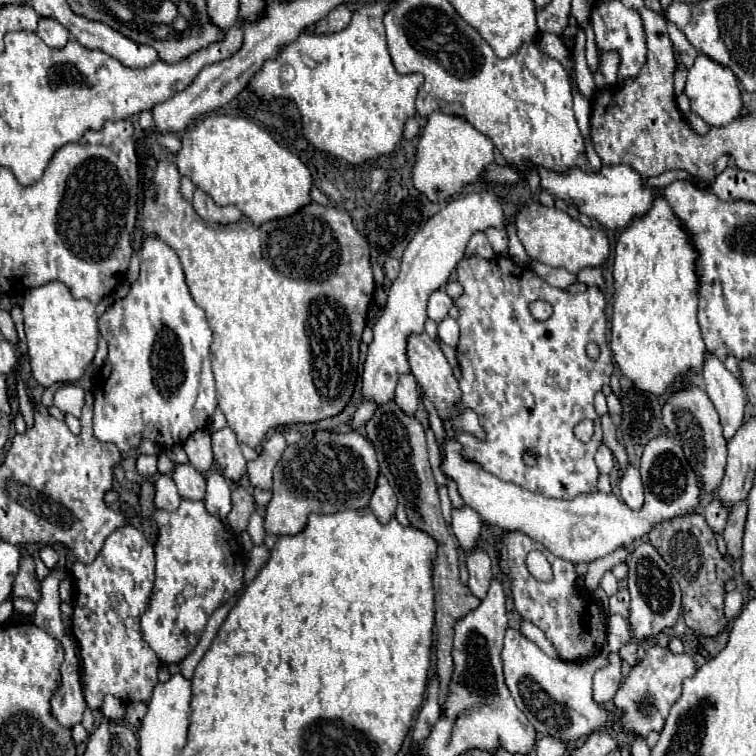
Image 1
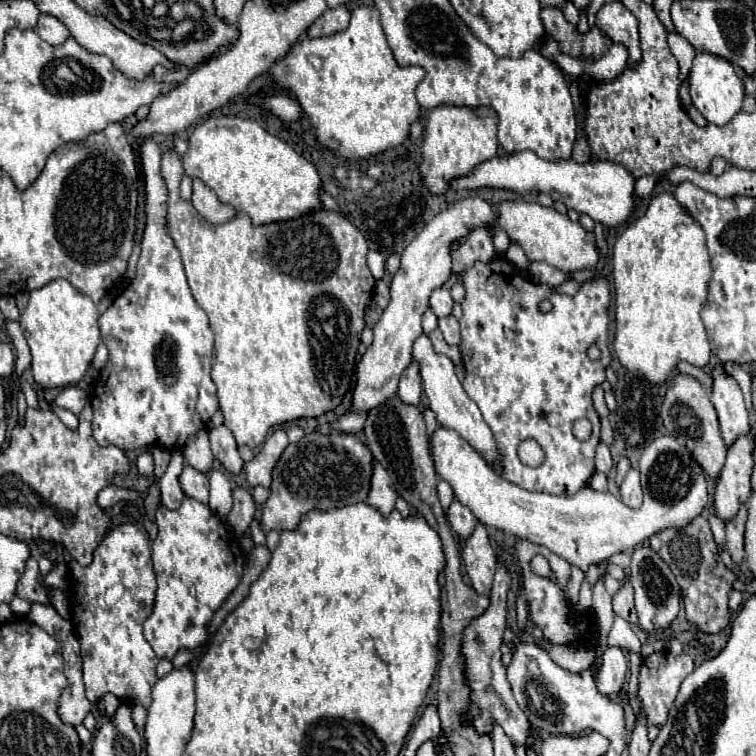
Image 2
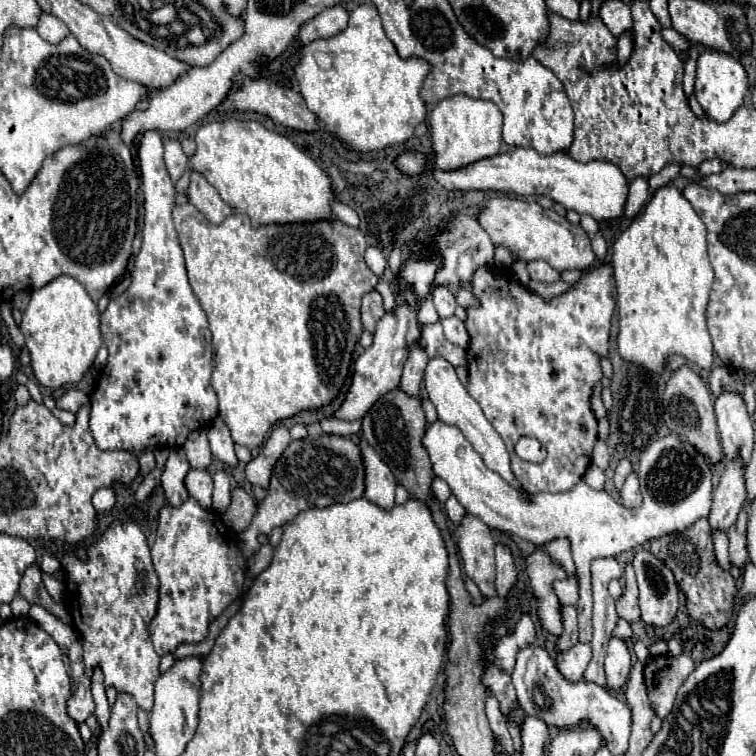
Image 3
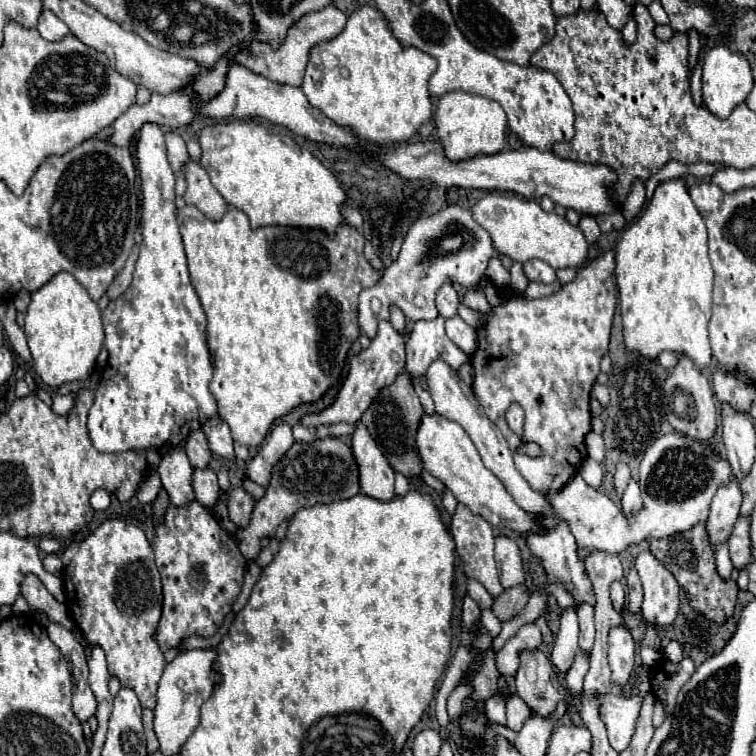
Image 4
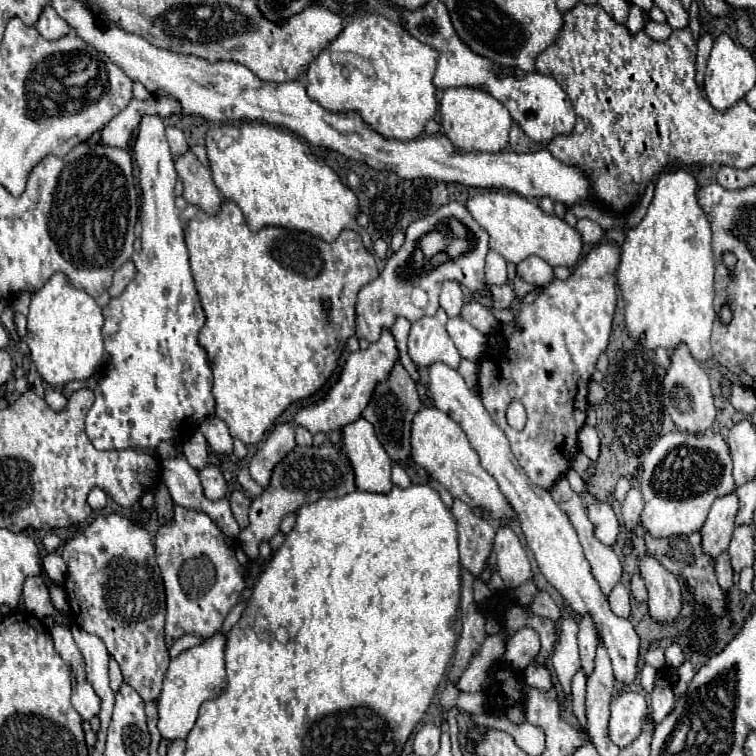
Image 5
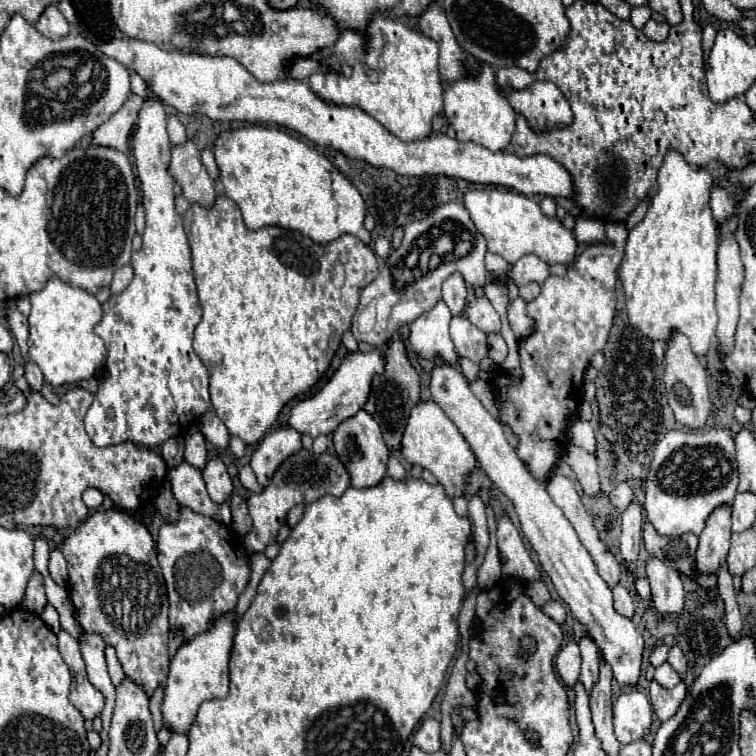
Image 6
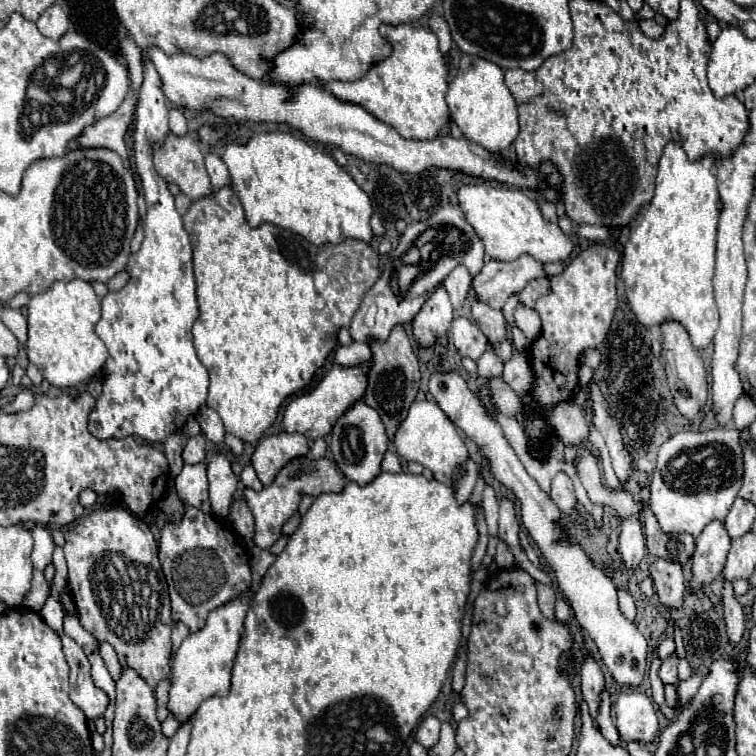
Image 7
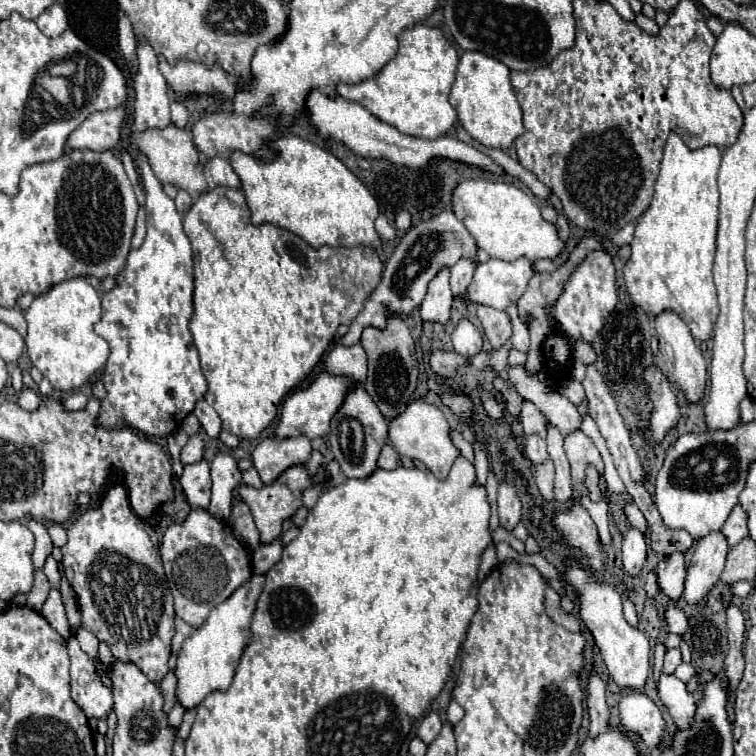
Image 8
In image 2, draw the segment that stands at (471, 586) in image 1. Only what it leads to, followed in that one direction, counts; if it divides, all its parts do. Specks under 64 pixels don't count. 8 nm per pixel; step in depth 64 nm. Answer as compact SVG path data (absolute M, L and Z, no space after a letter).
M478 524L472 536L462 542L462 558L464 558L466 572L470 576L472 588L476 588L478 594L488 596L494 570L496 570L496 558L488 542L486 528L482 524Z

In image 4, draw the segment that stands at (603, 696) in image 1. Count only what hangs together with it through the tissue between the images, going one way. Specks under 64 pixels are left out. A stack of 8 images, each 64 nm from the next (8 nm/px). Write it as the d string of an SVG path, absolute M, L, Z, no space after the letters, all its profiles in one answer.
M616 626L608 636L608 664L612 682L618 686L628 684L634 672L634 640L624 626Z

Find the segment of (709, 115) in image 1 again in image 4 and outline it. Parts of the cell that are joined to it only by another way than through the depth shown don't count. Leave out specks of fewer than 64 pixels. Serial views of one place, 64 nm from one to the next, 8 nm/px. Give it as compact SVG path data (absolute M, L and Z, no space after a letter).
M718 44L704 56L702 66L702 100L704 106L718 118L728 118L732 110L746 100L754 86L748 60L740 52L732 52L726 44Z

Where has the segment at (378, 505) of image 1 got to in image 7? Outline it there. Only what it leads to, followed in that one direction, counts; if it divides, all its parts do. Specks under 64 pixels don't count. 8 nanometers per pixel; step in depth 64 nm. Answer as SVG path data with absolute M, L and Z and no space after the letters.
M358 400L352 406L352 410L348 410L344 416L338 418L332 430L330 450L340 470L346 474L350 482L356 482L360 486L372 482L382 472L382 460L388 450L388 438L384 434L384 424L380 422L380 416L376 414L376 410L372 410L362 400Z

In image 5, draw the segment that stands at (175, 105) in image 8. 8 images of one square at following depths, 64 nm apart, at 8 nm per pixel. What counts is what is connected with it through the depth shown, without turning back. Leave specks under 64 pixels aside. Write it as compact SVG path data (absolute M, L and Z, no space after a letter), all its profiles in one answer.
M168 126L168 128L166 128L166 138L168 138L168 146L170 146L170 152L172 152L172 158L174 158L174 160L176 160L178 156L186 154L188 144L186 144L186 140L184 140L182 130L178 130L178 128L174 128L174 126Z

